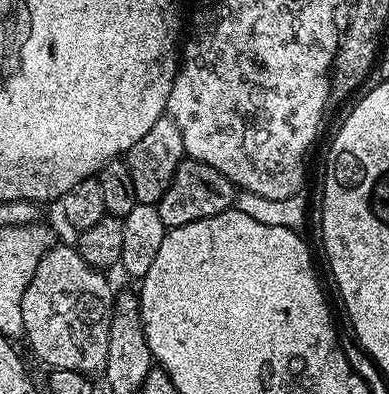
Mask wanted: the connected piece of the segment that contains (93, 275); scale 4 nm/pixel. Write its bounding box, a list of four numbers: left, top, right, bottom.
[21,245,115,377]

